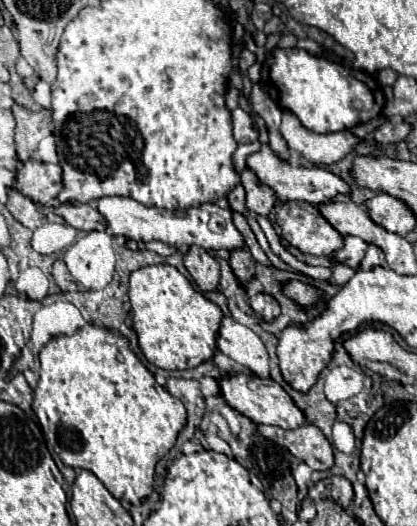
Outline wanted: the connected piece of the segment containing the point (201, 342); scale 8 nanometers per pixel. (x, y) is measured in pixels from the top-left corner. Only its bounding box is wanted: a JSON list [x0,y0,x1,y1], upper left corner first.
[130,264,222,370]

